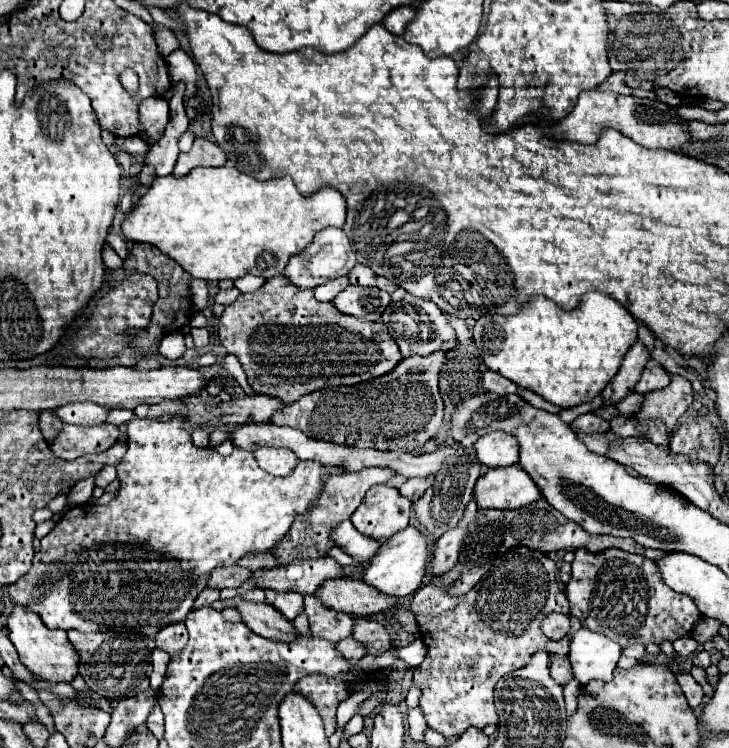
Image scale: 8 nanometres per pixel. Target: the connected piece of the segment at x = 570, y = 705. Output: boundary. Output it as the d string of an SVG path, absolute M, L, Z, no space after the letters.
M571 680L571 682L565 686L565 706L567 706L567 716L573 716L573 712L577 710L579 690L581 690L581 684L579 684L577 680Z

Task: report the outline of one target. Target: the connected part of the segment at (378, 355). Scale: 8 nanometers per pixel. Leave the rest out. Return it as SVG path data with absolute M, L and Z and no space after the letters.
M271 278L253 294L239 294L237 302L229 304L219 318L219 340L225 350L239 358L249 386L257 394L277 398L283 404L293 404L301 396L329 388L329 386L353 386L377 376L389 374L401 360L399 346L389 336L385 324L355 320L355 316L343 316L333 304L317 304L313 290L295 288L285 278Z

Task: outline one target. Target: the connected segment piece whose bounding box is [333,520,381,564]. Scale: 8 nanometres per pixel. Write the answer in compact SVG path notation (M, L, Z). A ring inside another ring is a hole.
M345 520L343 524L339 524L339 528L333 534L333 540L345 554L353 556L361 564L369 562L373 558L373 554L377 552L377 548L381 546L379 540L357 532L355 526L351 524L351 520Z

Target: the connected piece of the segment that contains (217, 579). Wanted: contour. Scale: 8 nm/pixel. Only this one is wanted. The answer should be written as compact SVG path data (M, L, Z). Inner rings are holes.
M237 564L227 566L227 568L215 568L215 572L211 572L209 580L207 580L207 588L239 588L247 578L249 578L251 570L241 568Z

